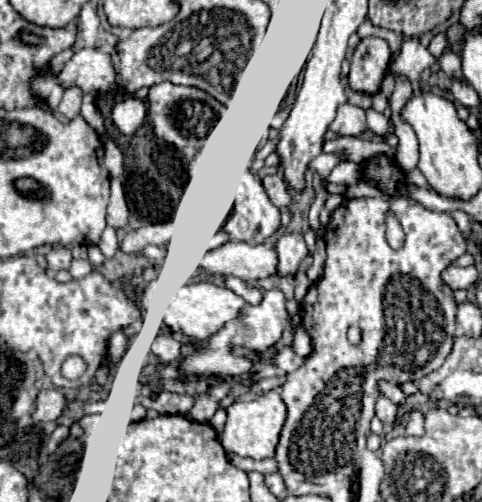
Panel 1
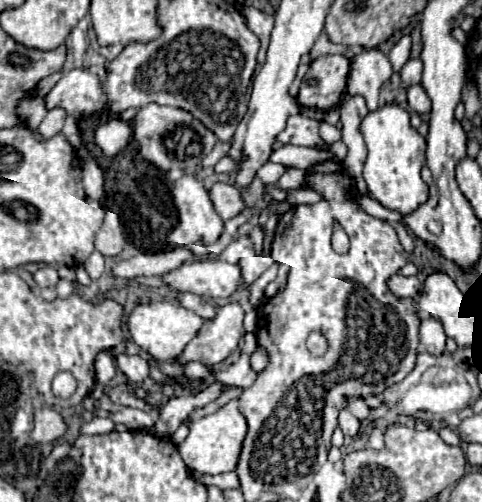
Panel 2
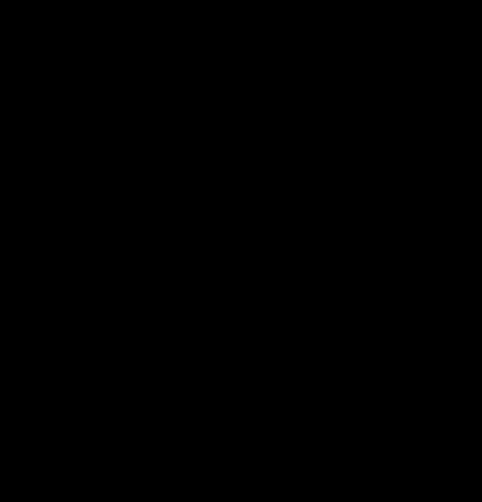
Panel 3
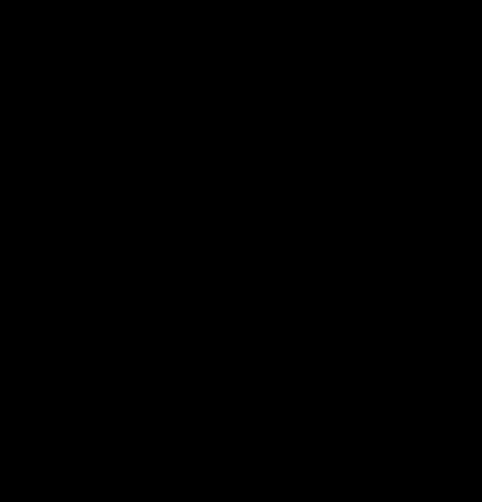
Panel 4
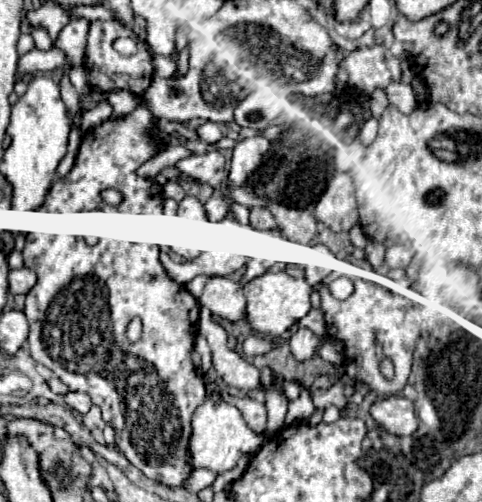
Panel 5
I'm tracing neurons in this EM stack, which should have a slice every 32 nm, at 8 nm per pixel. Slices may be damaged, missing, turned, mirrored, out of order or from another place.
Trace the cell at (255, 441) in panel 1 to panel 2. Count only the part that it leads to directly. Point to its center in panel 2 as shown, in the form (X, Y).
(216, 441)

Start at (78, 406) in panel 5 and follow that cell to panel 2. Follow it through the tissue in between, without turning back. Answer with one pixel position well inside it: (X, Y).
(360, 408)

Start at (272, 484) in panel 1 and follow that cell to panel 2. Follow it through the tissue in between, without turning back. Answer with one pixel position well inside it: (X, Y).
(235, 501)

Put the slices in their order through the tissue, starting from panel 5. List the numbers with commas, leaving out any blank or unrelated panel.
5, 2, 1

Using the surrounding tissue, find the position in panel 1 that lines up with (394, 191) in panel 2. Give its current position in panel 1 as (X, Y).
(452, 180)

